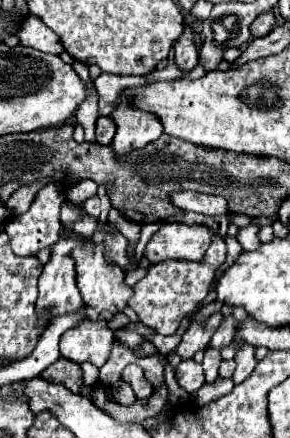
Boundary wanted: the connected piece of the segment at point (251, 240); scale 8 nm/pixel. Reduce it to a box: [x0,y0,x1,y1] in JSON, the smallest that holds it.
[237,225,261,251]

